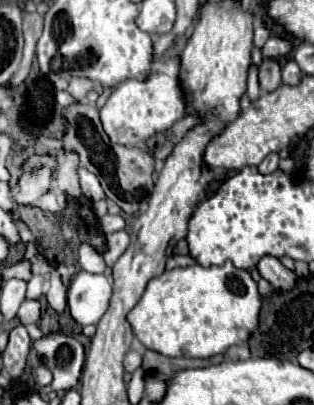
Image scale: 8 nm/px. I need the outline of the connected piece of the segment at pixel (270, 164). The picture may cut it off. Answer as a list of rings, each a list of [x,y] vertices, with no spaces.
[[[276,152],[270,154],[270,156],[266,156],[266,158],[258,164],[258,172],[260,172],[260,174],[272,174],[276,168],[278,168],[278,154],[276,154]]]

